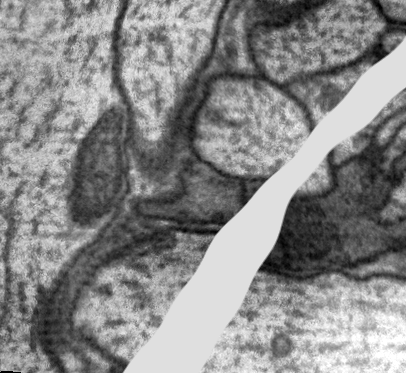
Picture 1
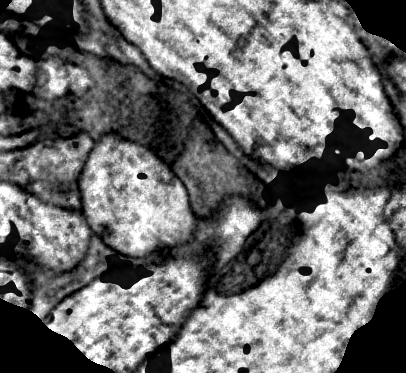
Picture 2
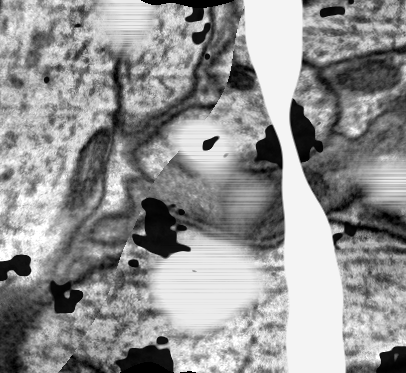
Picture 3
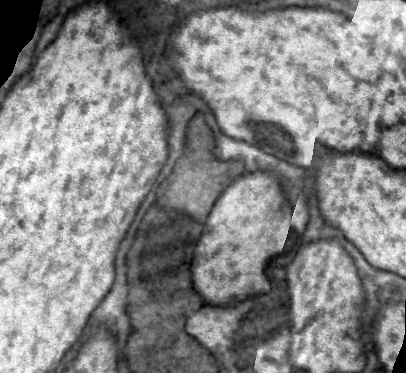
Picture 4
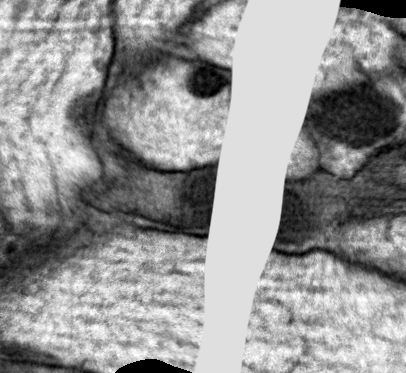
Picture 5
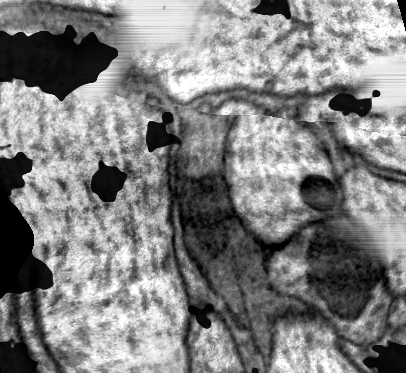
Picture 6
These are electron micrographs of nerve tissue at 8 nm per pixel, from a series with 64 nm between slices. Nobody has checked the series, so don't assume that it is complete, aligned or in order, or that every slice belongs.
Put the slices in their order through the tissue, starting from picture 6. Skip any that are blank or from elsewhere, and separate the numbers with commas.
6, 5, 4, 3, 2, 1

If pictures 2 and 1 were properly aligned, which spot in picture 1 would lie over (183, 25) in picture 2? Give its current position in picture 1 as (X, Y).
(341, 326)

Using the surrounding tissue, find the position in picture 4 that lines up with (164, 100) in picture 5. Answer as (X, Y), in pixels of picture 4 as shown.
(274, 221)

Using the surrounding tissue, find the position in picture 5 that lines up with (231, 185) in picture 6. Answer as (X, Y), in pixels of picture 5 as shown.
(183, 166)

